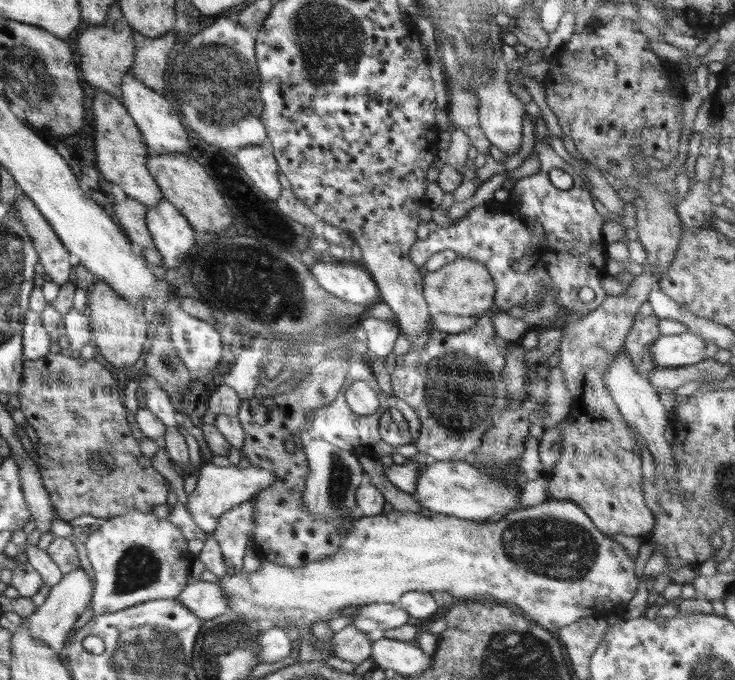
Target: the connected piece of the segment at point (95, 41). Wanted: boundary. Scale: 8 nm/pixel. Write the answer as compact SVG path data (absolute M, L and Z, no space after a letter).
M117 3L109 6L106 22L90 25L79 35L77 52L81 56L80 70L86 82L93 85L96 90L101 88L104 93L120 100L122 77L130 73L130 68L134 64L135 42L133 29Z

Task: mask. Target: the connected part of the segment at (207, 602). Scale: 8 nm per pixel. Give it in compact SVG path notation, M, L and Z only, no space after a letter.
M218 582L187 584L177 600L186 608L192 609L193 614L201 620L212 619L231 610Z

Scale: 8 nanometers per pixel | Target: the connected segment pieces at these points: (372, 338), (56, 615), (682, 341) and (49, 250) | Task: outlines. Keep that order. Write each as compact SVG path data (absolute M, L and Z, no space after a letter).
M374 317L363 320L362 328L366 332L367 347L376 356L385 357L393 352L392 348L401 330L392 321L383 321Z
M83 568L72 570L70 574L64 575L60 582L51 587L52 590L44 604L36 608L36 612L30 617L22 618L22 622L28 624L32 638L46 643L49 647L52 647L52 650L60 654L69 632L93 598L93 587L90 576L86 574Z
M690 332L661 334L649 350L658 369L689 366L704 361L705 342Z
M26 194L15 198L13 206L16 206L16 215L20 223L28 230L28 236L39 253L40 264L44 266L45 272L56 284L64 284L69 280L70 271L76 263L72 255Z

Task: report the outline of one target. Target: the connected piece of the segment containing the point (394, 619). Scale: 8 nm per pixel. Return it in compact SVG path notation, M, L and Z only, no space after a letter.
M374 603L350 611L352 625L356 629L369 633L372 630L388 631L407 624L410 615L394 603Z

